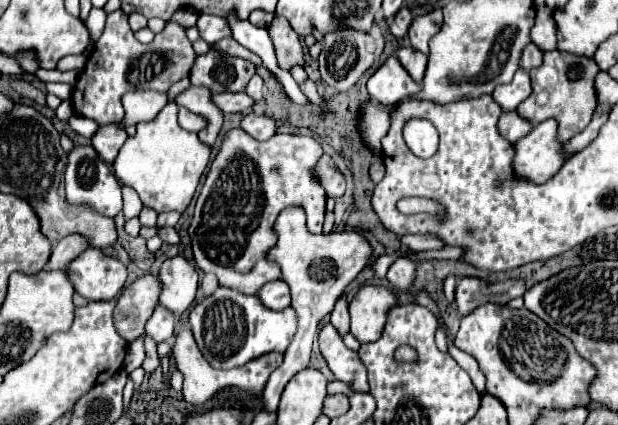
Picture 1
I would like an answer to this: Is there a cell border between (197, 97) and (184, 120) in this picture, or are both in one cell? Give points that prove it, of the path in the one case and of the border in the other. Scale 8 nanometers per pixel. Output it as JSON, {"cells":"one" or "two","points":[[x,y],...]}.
{"cells":"two","points":[[185,108],[193,114],[204,116],[204,119],[208,120],[207,128],[198,133]]}

